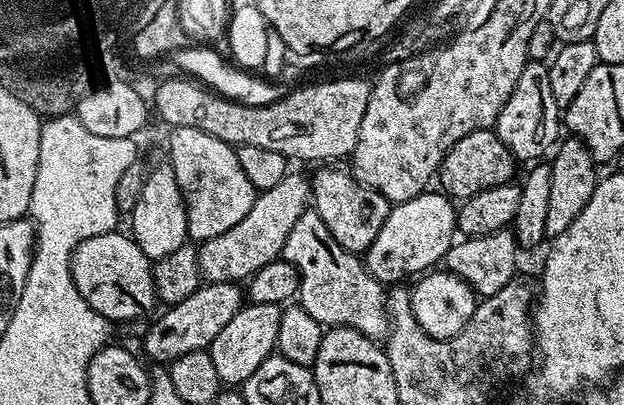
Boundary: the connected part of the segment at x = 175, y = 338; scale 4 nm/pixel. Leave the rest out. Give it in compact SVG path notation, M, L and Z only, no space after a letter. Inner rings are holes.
M238 282L203 283L193 295L165 310L167 312L152 325L143 343L145 351L153 359L152 362L170 363L177 357L184 356L185 353L206 350L216 339L217 333L221 333L221 329L225 329L225 325L229 325L229 321L233 321L233 317L237 317L239 308L244 306L244 303L245 295Z

